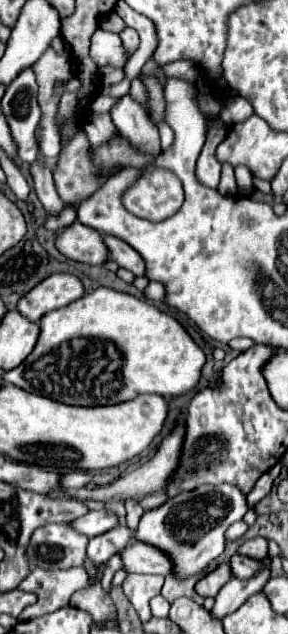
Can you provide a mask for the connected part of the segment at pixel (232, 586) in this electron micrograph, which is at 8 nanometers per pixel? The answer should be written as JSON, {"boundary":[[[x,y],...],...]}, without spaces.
{"boundary":[[[270,556],[262,558],[262,568],[248,580],[238,580],[238,578],[230,578],[222,590],[216,594],[216,604],[212,608],[212,614],[216,618],[224,618],[226,614],[232,614],[234,610],[238,610],[238,606],[242,606],[242,602],[246,602],[252,594],[260,592],[262,586],[268,582],[270,578]]]}

